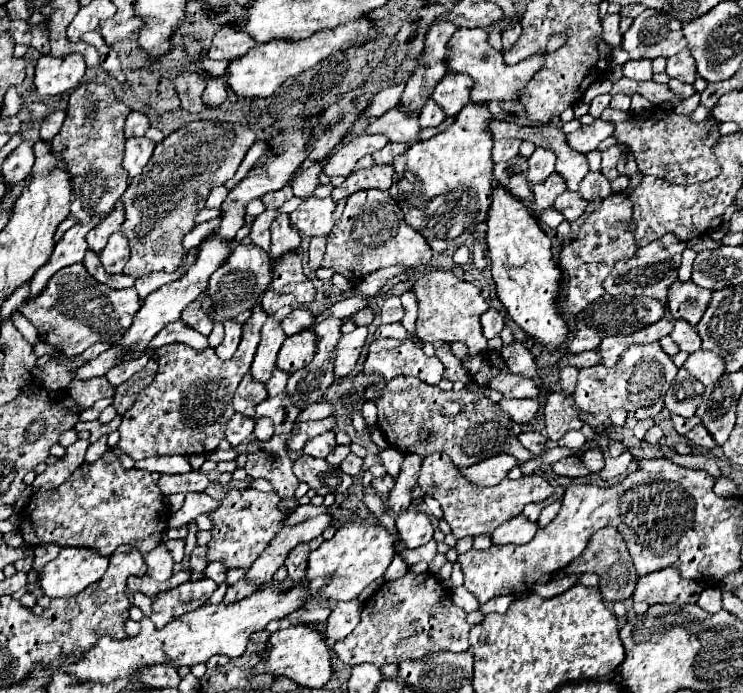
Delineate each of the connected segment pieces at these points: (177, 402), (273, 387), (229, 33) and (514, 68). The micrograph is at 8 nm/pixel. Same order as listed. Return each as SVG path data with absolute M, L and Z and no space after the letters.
M257 305L251 319L243 325L243 341L235 355L227 361L211 359L209 347L203 351L191 349L183 343L173 343L153 351L159 371L149 387L145 387L135 405L123 415L119 427L119 447L131 459L139 461L151 455L197 455L211 453L225 437L229 419L235 415L233 395L243 375L249 371L261 341L261 327L267 321L267 313Z
M275 369L275 371L273 371L273 377L271 377L269 383L265 385L265 387L267 387L267 393L269 393L271 397L277 395L277 393L281 393L281 391L285 389L285 385L287 385L287 379L289 379L289 373Z
M223 27L215 33L211 49L209 49L209 57L211 59L225 59L225 61L233 61L237 57L243 57L251 47L255 47L255 39L251 39L247 33L237 31L233 27Z
M457 29L449 39L449 49L445 55L449 73L467 73L473 77L473 101L475 103L491 103L491 101L519 101L521 89L531 81L531 77L543 67L543 55L531 55L517 65L507 65L503 61L503 53L495 51L487 41L487 31L475 29Z

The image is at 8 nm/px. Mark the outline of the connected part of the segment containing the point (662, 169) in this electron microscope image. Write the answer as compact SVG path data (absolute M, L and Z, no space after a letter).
M609 107L601 113L601 119L615 125L613 135L619 143L625 143L629 153L633 153L641 175L655 175L677 185L693 185L711 181L721 173L721 165L713 153L721 133L719 123L711 117L695 123L689 115L677 115L665 107L651 107L637 115Z

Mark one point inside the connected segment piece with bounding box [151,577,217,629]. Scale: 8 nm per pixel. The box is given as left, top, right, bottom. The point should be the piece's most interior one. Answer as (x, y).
(173, 603)

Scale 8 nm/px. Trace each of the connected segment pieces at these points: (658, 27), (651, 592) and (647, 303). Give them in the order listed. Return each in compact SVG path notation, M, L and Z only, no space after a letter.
M645 9L623 35L621 47L631 59L673 57L685 47L681 21L669 13Z
M667 567L665 571L655 571L651 575L639 577L633 601L645 601L647 605L697 603L705 587L707 587L705 583L683 579L679 569Z
M603 295L601 299L591 303L591 307L587 307L585 311L581 311L577 315L579 323L577 323L577 331L575 331L573 341L569 341L569 353L583 353L589 349L597 349L605 337L631 335L639 329L645 329L645 327L657 323L663 315L665 315L665 305L659 299L631 297L631 295L623 295L623 297Z

